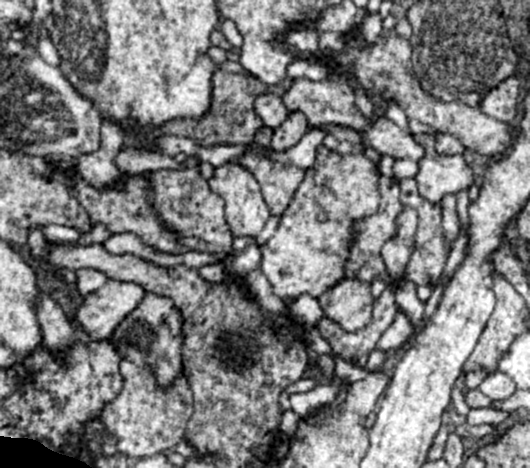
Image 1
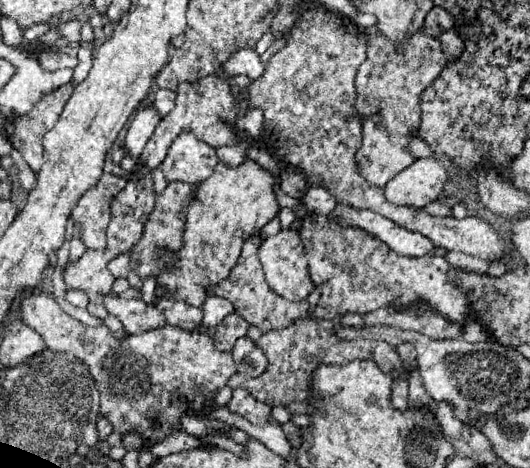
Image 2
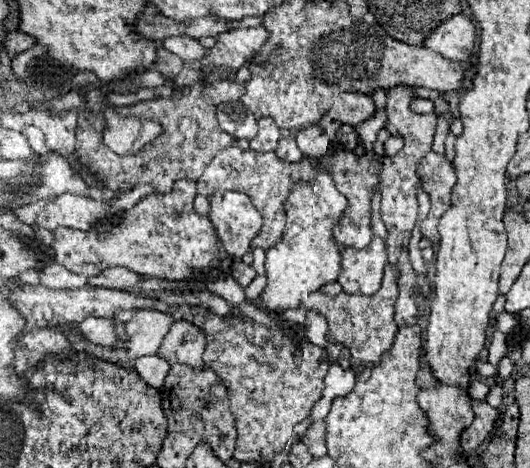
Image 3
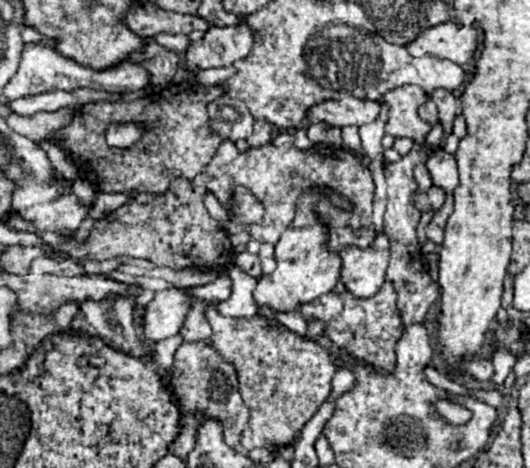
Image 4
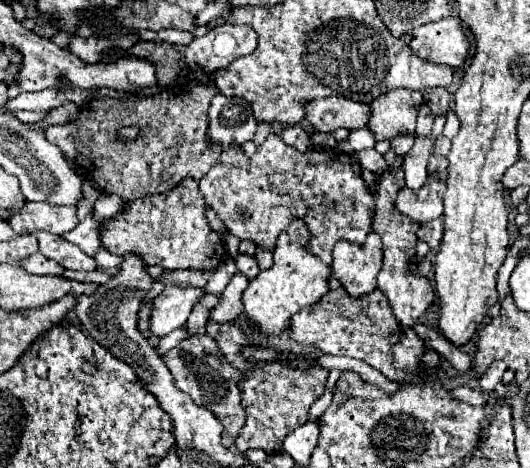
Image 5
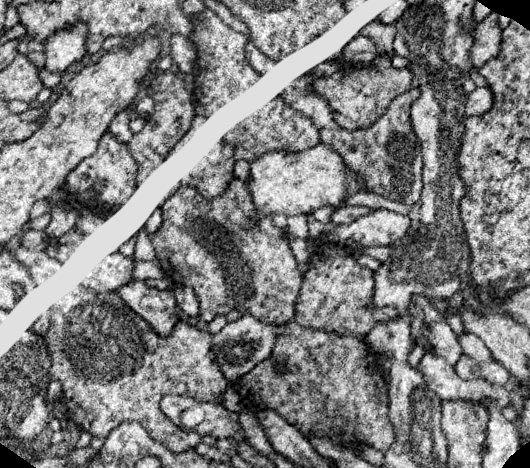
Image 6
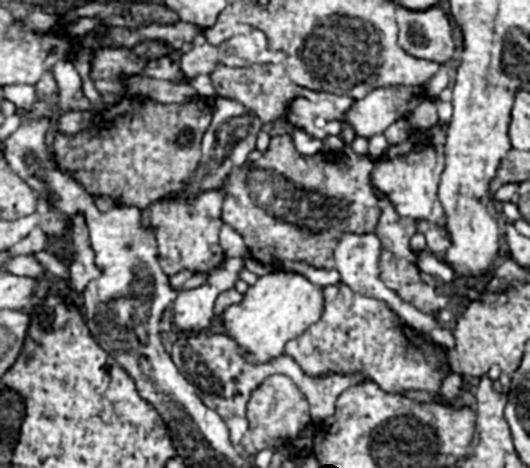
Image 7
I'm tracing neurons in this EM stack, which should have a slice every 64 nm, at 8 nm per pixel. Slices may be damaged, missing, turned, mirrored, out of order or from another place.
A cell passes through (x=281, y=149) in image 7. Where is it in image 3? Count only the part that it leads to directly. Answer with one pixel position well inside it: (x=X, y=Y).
(x=266, y=180)

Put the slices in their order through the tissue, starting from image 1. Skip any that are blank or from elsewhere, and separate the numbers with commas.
1, 2, 3, 4, 5, 6, 7

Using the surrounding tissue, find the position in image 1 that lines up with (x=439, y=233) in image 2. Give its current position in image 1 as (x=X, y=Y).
(x=92, y=254)

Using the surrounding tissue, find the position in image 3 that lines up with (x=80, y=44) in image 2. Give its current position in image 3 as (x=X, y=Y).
(x=504, y=344)

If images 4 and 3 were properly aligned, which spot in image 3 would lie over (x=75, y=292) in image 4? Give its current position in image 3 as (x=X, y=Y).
(x=68, y=301)

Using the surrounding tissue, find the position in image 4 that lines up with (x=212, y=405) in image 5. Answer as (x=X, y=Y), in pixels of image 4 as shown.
(x=218, y=402)

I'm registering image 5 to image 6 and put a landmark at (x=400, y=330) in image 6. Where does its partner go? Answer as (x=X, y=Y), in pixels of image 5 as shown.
(x=104, y=234)

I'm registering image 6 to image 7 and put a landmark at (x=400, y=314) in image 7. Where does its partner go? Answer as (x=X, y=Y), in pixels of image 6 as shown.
(x=192, y=90)

